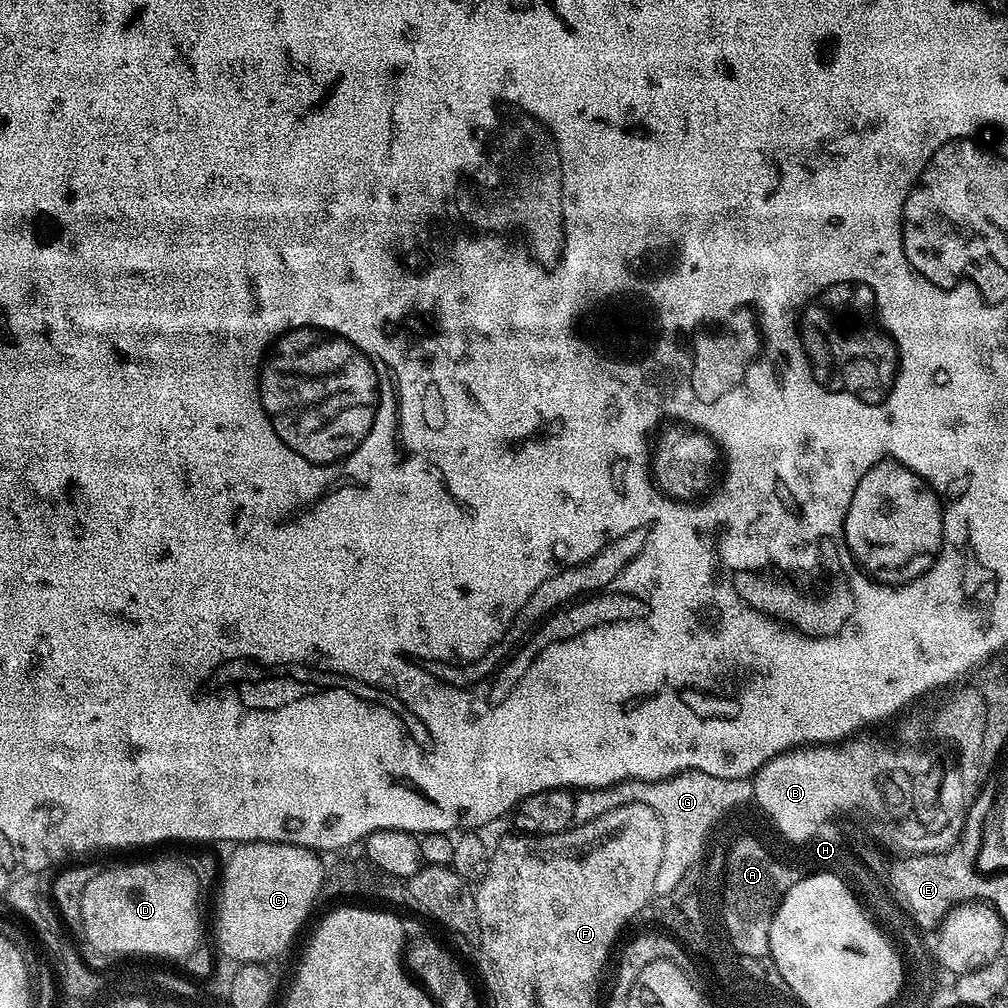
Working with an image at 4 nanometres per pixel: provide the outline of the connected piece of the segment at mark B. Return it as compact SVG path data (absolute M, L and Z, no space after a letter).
M860 734L843 741L839 746L805 746L781 752L770 762L763 764L751 777L755 790L759 793L760 803L776 817L776 823L790 837L801 840L812 833L817 824L825 817L832 816L841 809L870 803L874 791L874 777L877 776L882 759L882 740L876 734Z

